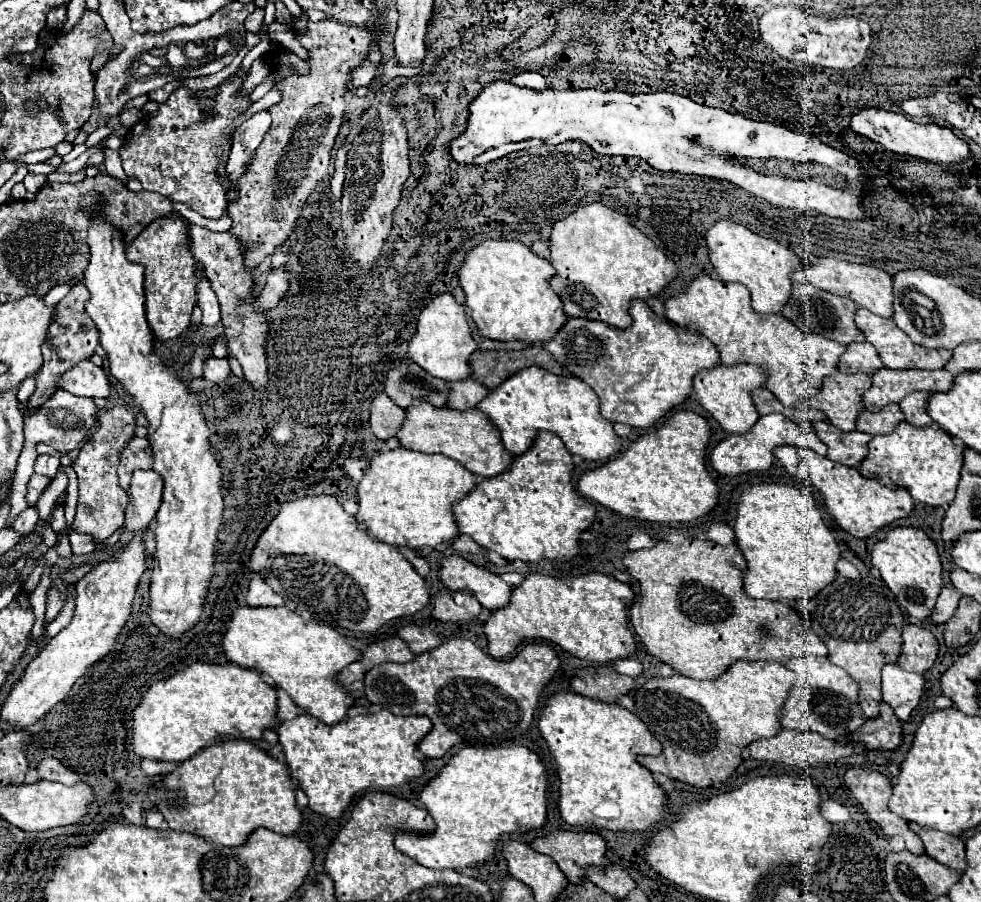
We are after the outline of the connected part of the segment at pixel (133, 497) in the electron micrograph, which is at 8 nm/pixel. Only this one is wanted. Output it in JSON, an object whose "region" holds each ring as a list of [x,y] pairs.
{"region":[[[137,469],[129,487],[129,505],[125,511],[125,531],[119,545],[125,545],[135,531],[151,525],[161,505],[163,479],[155,471]]]}

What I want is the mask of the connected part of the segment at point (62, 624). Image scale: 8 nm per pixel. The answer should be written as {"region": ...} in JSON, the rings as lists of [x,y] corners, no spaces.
{"region":[[[72,583],[66,585],[67,600],[64,603],[63,608],[60,610],[59,614],[47,627],[46,633],[49,637],[53,638],[59,631],[64,629],[73,618],[73,613],[75,609],[75,588]]]}

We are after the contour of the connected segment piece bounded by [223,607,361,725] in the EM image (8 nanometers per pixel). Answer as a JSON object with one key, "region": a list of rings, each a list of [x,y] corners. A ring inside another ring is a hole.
{"region":[[[239,607],[223,637],[223,649],[229,661],[269,675],[275,685],[285,689],[295,705],[321,719],[325,725],[345,719],[355,697],[337,683],[337,673],[361,657],[345,637],[319,621],[307,621],[285,607]]]}

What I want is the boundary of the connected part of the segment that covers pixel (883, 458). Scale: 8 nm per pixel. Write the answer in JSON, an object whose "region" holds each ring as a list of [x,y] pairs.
{"region":[[[903,421],[889,435],[875,435],[869,443],[869,455],[861,465],[865,477],[875,477],[883,485],[903,487],[919,503],[949,505],[955,497],[959,473],[963,467],[963,445],[939,427],[913,427]]]}

